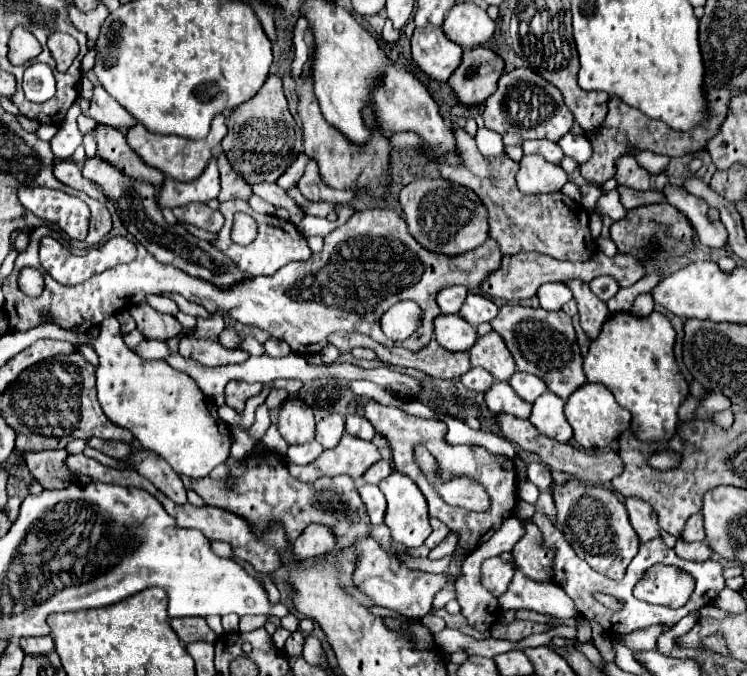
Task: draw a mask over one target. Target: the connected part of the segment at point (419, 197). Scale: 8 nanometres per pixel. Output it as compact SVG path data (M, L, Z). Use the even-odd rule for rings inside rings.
M414 179L400 191L400 205L410 235L428 251L460 255L480 247L488 239L488 211L482 199L472 189L448 179Z

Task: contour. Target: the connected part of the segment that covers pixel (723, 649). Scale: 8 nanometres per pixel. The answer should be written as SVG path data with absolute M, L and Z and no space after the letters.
M710 635L706 641L702 641L702 645L708 647L708 649L712 649L714 653L722 655L724 659L730 659L730 651L728 651L728 645L724 643L722 635Z

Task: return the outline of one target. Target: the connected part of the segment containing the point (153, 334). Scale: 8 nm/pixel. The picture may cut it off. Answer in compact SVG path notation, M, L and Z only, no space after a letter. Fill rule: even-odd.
M140 303L134 305L130 309L132 319L138 325L138 331L146 337L146 339L158 339L158 341L168 341L172 337L178 337L182 333L192 335L196 329L184 329L176 317L172 315L164 315L154 311L148 303Z

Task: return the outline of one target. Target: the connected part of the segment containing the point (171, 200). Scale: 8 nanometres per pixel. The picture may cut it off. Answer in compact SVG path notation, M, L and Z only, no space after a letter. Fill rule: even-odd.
M212 159L196 181L180 183L166 177L158 191L156 201L160 209L164 207L174 209L188 203L208 203L210 199L216 199L218 193L220 193L220 175L216 167L216 159Z

